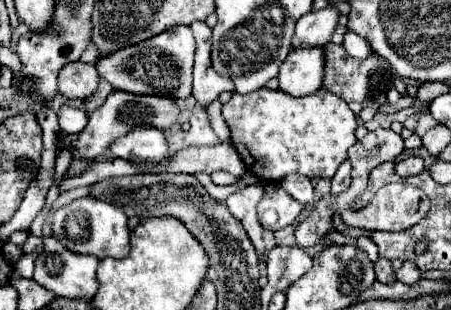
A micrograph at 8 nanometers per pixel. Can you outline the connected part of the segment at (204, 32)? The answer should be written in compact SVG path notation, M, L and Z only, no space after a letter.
M205 22L191 24L193 36L197 40L195 68L193 68L193 98L199 106L207 108L219 98L221 92L233 92L233 84L211 70L211 28Z

